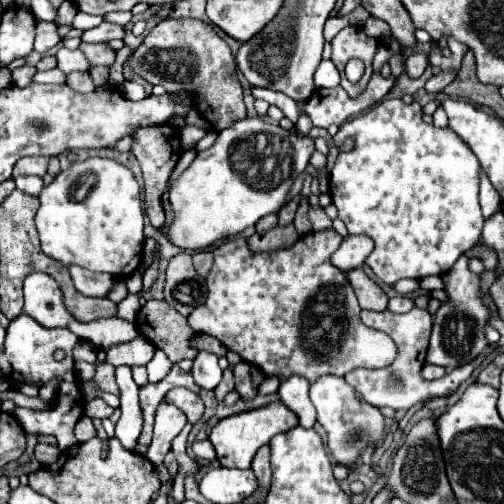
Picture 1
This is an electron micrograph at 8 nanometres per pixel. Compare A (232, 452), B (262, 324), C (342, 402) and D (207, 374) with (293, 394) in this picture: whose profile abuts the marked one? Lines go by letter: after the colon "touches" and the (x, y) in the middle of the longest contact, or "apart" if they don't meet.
A: touches (290, 409)
B: touches (297, 374)
C: touches (312, 404)
D: apart

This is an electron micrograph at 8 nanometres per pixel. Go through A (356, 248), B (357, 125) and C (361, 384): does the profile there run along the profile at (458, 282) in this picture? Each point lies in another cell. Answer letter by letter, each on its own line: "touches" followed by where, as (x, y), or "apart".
A: apart
B: touches (453, 265)
C: touches (429, 338)

